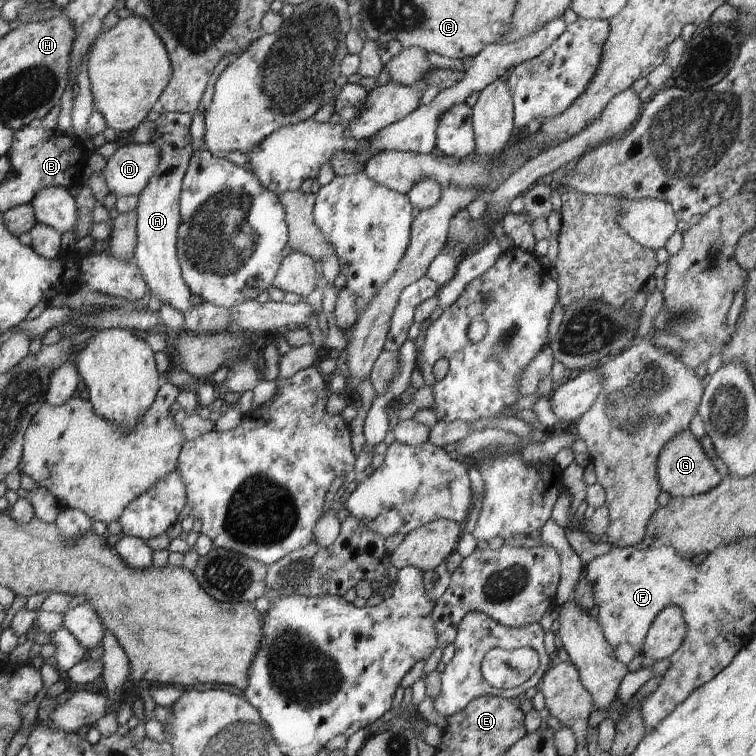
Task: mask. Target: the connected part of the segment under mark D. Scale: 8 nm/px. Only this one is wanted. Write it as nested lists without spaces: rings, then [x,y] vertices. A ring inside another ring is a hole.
[[[153,143],[120,147],[102,171],[109,192],[117,198],[139,196],[159,168],[160,160],[160,149]]]

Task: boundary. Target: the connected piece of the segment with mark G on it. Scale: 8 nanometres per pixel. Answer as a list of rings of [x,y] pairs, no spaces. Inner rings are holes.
[[[682,430],[675,434],[664,446],[658,458],[657,478],[661,490],[670,494],[671,497],[691,497],[700,493],[708,493],[719,486],[723,480],[690,430]]]

